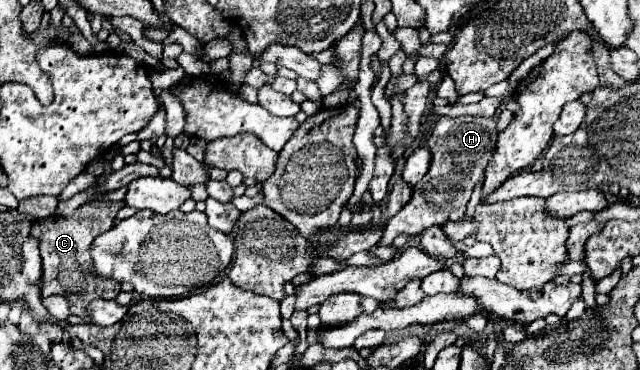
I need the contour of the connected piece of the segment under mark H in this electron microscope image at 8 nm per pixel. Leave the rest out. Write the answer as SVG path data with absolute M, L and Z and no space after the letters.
M445 115L439 117L427 141L427 149L431 151L429 171L413 187L411 201L395 217L391 217L379 245L389 247L399 233L417 235L431 225L443 225L453 209L465 207L469 203L475 185L483 177L487 163L495 153L495 141L499 135L497 121L499 121L499 115L493 115L493 117L461 115L453 119Z

